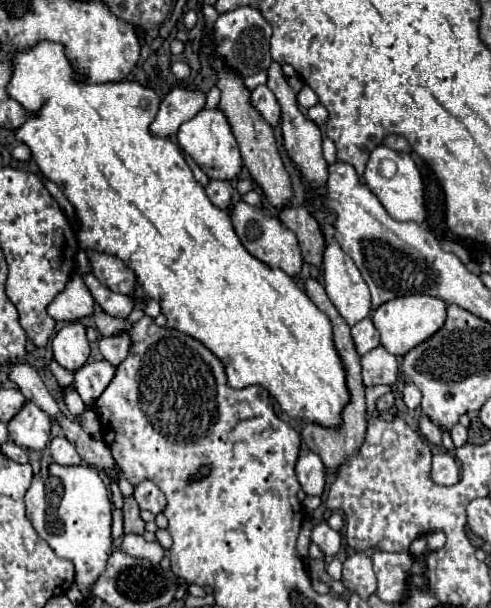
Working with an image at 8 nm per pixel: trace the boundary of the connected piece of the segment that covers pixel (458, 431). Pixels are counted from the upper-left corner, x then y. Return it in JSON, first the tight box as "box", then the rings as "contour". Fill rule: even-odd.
{"box":[450,423,468,447],"contour":[[[456,423],[456,425],[452,425],[452,427],[450,427],[450,435],[452,435],[452,441],[454,441],[454,445],[456,445],[456,447],[462,447],[462,445],[466,443],[468,429],[466,429],[464,425]]]}

